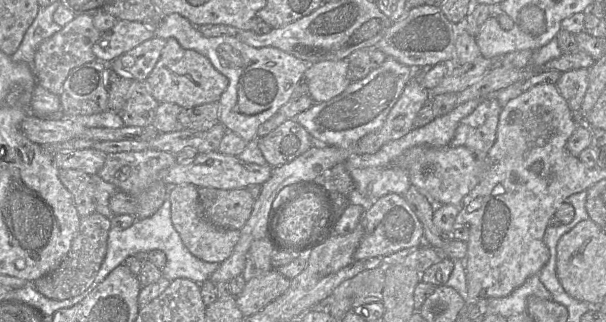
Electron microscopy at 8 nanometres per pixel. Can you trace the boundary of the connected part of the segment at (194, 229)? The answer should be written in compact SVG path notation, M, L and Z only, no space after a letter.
M192 184L172 187L168 194L171 220L186 248L197 258L221 264L232 253L240 238L240 230L224 230L210 224L204 217L198 197L198 188Z

